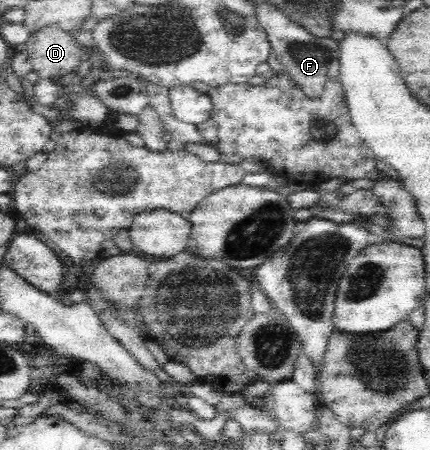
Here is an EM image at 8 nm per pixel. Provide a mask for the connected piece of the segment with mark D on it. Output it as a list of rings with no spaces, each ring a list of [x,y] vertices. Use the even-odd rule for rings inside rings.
[[[55,26],[41,29],[32,35],[26,44],[26,54],[32,71],[39,76],[39,80],[51,80],[71,73],[82,59],[84,49],[79,45],[71,32],[61,31]]]

